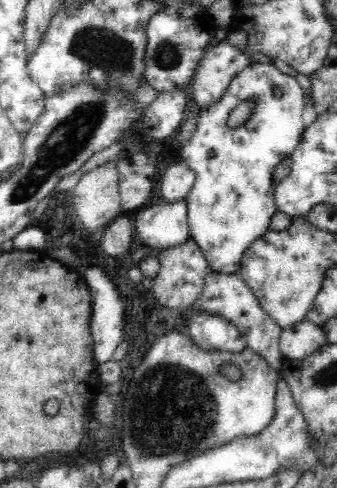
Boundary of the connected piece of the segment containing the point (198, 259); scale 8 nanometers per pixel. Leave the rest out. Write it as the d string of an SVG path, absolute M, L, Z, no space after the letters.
M192 239L188 240L186 244L166 248L157 260L160 263L160 270L153 278L154 296L162 308L169 310L169 312L180 311L181 313L187 306L192 306L198 300L198 296L202 294L205 276L211 272L208 262Z

